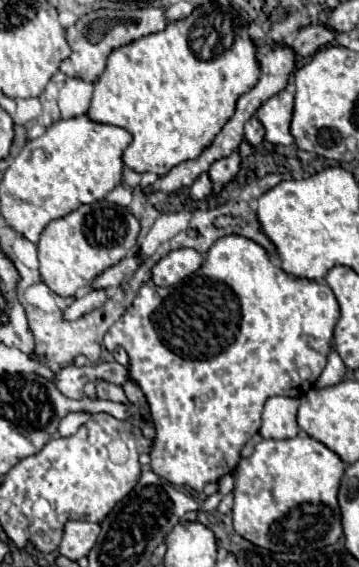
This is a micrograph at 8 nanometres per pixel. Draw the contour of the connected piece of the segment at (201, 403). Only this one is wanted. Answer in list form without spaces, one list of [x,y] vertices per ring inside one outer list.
[[[227,235],[221,237],[213,243],[213,247],[207,253],[205,263],[201,265],[199,271],[195,271],[191,277],[183,279],[181,283],[173,287],[157,287],[157,285],[143,285],[133,301],[133,305],[121,315],[119,321],[115,321],[109,331],[105,333],[103,345],[109,353],[113,353],[117,347],[123,347],[129,355],[129,377],[141,387],[141,391],[147,397],[151,419],[155,425],[155,441],[153,441],[153,451],[151,451],[151,469],[155,475],[167,479],[173,485],[189,485],[195,491],[203,491],[207,483],[217,483],[223,475],[231,473],[237,463],[243,445],[259,431],[261,427],[261,411],[263,405],[269,397],[275,395],[285,395],[285,397],[303,397],[319,379],[329,351],[331,341],[333,341],[333,329],[339,321],[339,305],[333,295],[333,291],[327,287],[323,281],[307,281],[307,279],[295,279],[287,273],[283,273],[277,265],[271,263],[267,257],[265,249],[259,247],[257,243],[237,237],[237,235]]]

